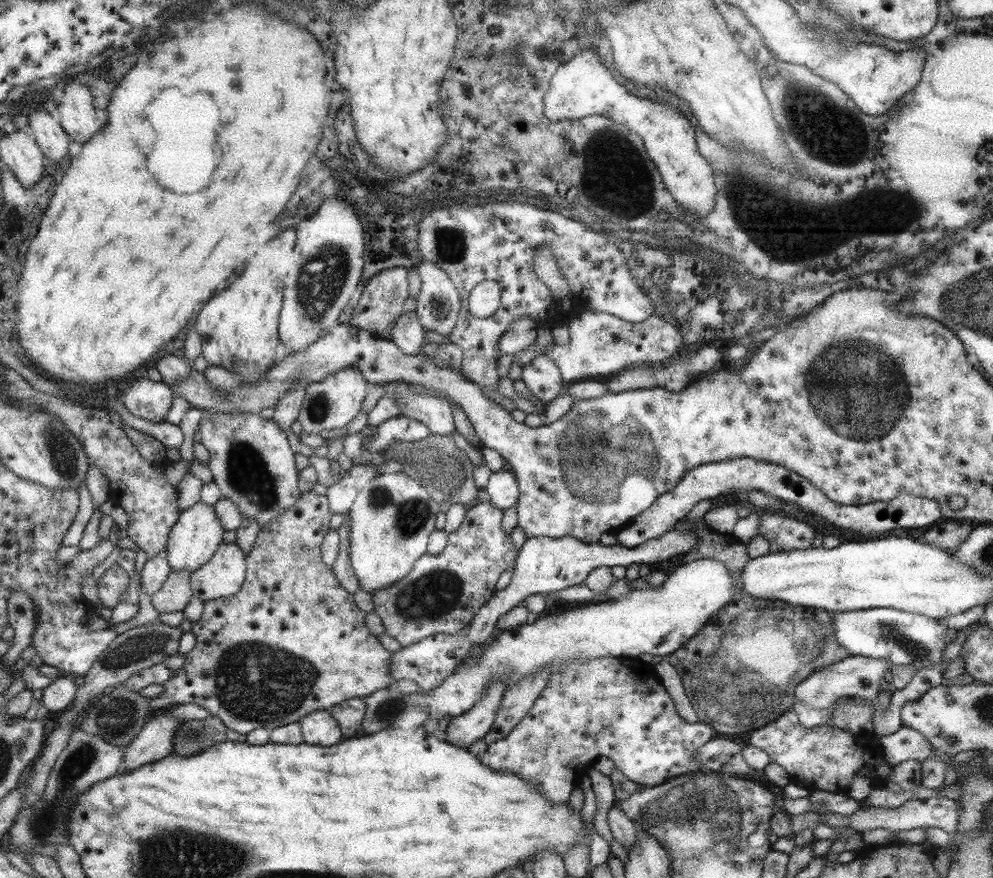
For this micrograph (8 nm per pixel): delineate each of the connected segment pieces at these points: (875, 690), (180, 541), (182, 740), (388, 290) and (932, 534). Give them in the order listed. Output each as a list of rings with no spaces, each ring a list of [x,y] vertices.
[[[850,655],[844,660],[831,664],[828,668],[814,672],[812,676],[800,683],[796,688],[796,698],[808,708],[820,710],[828,708],[843,696],[862,697],[868,701],[876,701],[880,693],[880,683],[885,680],[886,671],[891,671],[891,660]]]
[[[198,501],[194,506],[184,509],[179,515],[178,523],[172,528],[171,537],[166,544],[166,556],[172,572],[188,570],[196,572],[200,566],[212,559],[220,544],[222,544],[222,526],[219,516],[216,516],[214,505],[204,504]]]
[[[208,716],[204,720],[184,720],[175,735],[172,755],[192,756],[227,739],[227,725],[223,720]]]
[[[394,267],[382,270],[369,279],[357,306],[353,309],[350,324],[354,327],[367,329],[376,336],[390,340],[391,330],[397,318],[404,314],[403,304],[409,297],[409,282],[407,281],[407,268]]]
[[[943,520],[939,524],[932,526],[930,532],[926,532],[920,542],[938,546],[942,550],[956,550],[962,545],[976,526],[966,521]]]

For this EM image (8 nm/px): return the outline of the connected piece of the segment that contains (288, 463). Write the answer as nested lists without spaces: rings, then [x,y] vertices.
[[[216,411],[199,422],[201,443],[211,453],[209,462],[213,481],[224,497],[243,512],[246,519],[258,521],[260,530],[272,519],[294,506],[302,494],[298,490],[295,453],[290,449],[286,432],[271,418],[257,413]]]

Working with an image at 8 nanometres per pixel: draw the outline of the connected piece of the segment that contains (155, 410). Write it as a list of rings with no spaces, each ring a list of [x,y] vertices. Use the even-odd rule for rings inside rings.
[[[139,378],[130,382],[122,400],[133,415],[160,423],[166,420],[164,412],[168,412],[174,400],[172,391],[164,381]]]

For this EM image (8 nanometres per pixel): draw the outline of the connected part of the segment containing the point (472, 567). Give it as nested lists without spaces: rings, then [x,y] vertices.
[[[477,502],[467,513],[462,525],[456,532],[448,535],[447,546],[438,556],[426,552],[416,560],[413,570],[389,587],[372,591],[374,613],[381,619],[385,632],[396,638],[401,646],[419,643],[420,640],[433,634],[456,634],[471,626],[476,614],[495,596],[496,584],[500,575],[516,566],[519,552],[514,552],[514,546],[506,532],[502,531],[503,509],[496,508],[492,503]]]

